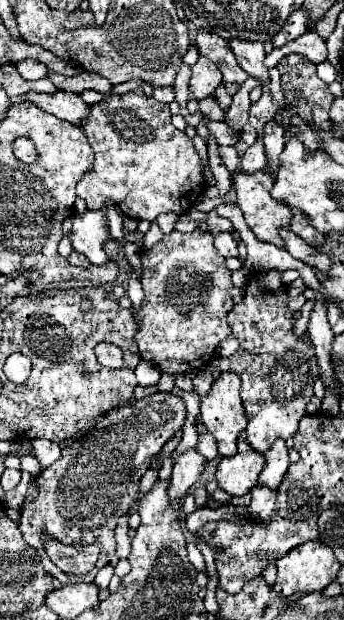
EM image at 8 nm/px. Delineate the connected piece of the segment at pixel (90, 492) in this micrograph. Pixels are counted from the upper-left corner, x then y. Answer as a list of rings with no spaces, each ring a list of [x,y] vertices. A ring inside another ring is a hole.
[[[153,393],[145,399],[137,399],[131,405],[119,405],[115,409],[111,409],[107,415],[99,417],[95,421],[95,425],[79,439],[69,441],[63,449],[61,449],[61,457],[45,467],[29,485],[25,501],[21,505],[21,519],[19,519],[19,527],[21,533],[25,537],[25,541],[31,547],[37,547],[37,553],[41,559],[41,563],[45,565],[45,571],[49,571],[53,577],[57,577],[61,583],[93,583],[97,571],[101,569],[99,565],[95,565],[93,571],[85,573],[85,575],[67,575],[63,573],[59,567],[55,567],[51,563],[51,559],[47,557],[45,549],[39,543],[39,531],[45,529],[47,533],[51,533],[57,541],[67,543],[67,545],[75,545],[75,543],[85,543],[85,531],[109,531],[115,533],[117,521],[119,517],[123,517],[127,513],[127,509],[131,507],[131,503],[137,497],[139,491],[139,481],[143,477],[143,473],[151,467],[155,455],[161,451],[161,447],[167,443],[167,439],[173,437],[173,433],[183,425],[185,421],[185,403],[183,399],[179,399],[173,393]]]

